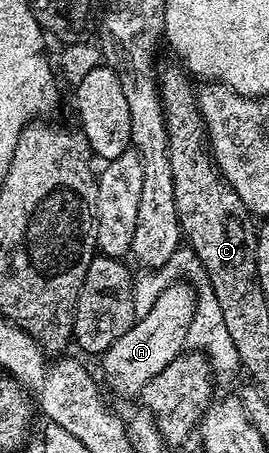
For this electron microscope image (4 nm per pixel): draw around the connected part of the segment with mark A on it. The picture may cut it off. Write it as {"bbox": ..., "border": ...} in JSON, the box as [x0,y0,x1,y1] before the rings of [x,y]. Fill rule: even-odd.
{"bbox":[102,282,196,397],"border":[[[187,282],[170,284],[149,311],[139,316],[136,324],[126,329],[126,333],[122,333],[122,337],[118,337],[118,341],[114,341],[114,345],[104,352],[102,362],[109,381],[120,391],[133,397],[139,396],[146,381],[162,373],[162,369],[166,369],[166,365],[170,365],[170,361],[174,361],[174,357],[185,350],[195,308],[196,292]]]}

